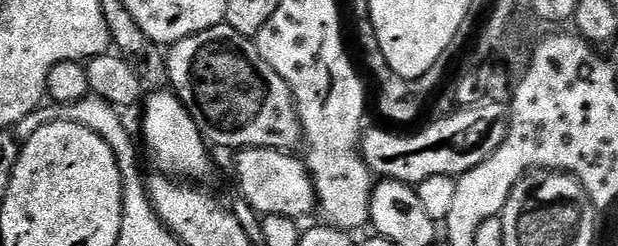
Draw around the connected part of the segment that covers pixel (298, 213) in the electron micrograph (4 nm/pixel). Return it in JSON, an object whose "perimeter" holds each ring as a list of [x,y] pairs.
{"perimeter":[[[248,147],[237,152],[238,160],[234,163],[234,175],[238,178],[238,191],[242,194],[242,199],[251,207],[254,211],[259,211],[259,216],[265,217],[267,215],[279,215],[280,217],[288,217],[289,219],[296,219],[299,221],[305,220],[305,215],[315,214],[317,205],[318,205],[318,195],[314,192],[314,179],[310,176],[310,171],[306,167],[305,162],[301,158],[298,159],[294,156],[294,153],[291,153],[286,149],[279,149],[276,147]]]}

